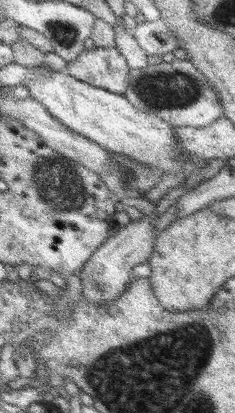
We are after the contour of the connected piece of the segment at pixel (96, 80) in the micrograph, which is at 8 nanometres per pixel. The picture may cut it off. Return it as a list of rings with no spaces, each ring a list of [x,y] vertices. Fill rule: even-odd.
[[[114,47],[83,50],[68,63],[67,73],[78,81],[118,95],[125,94],[129,86],[130,67]]]

